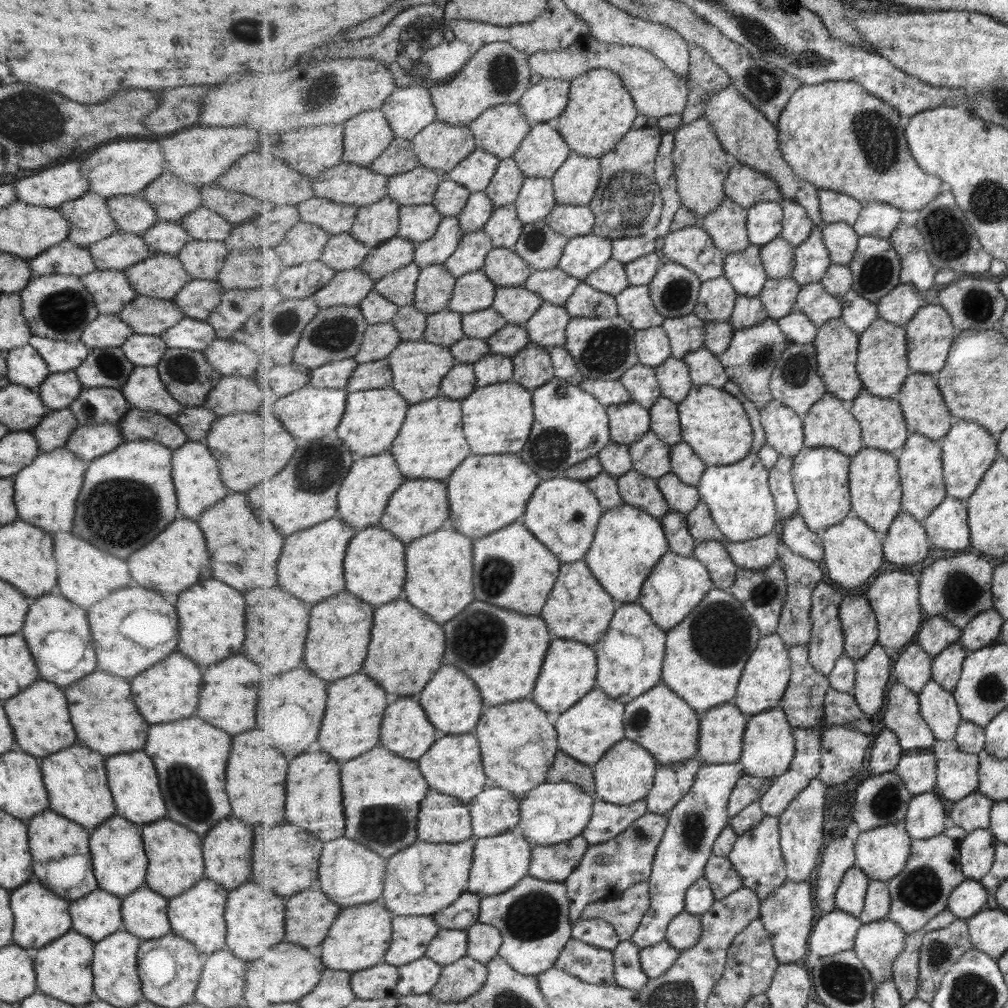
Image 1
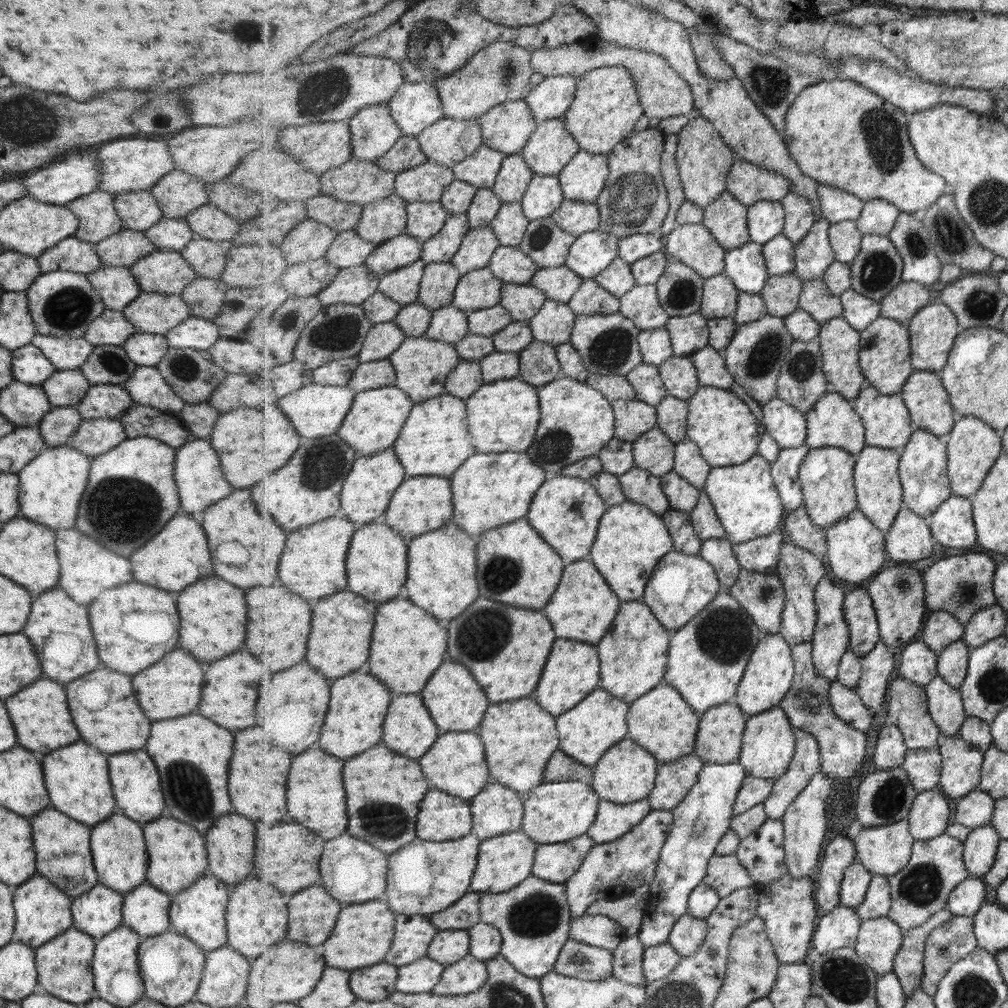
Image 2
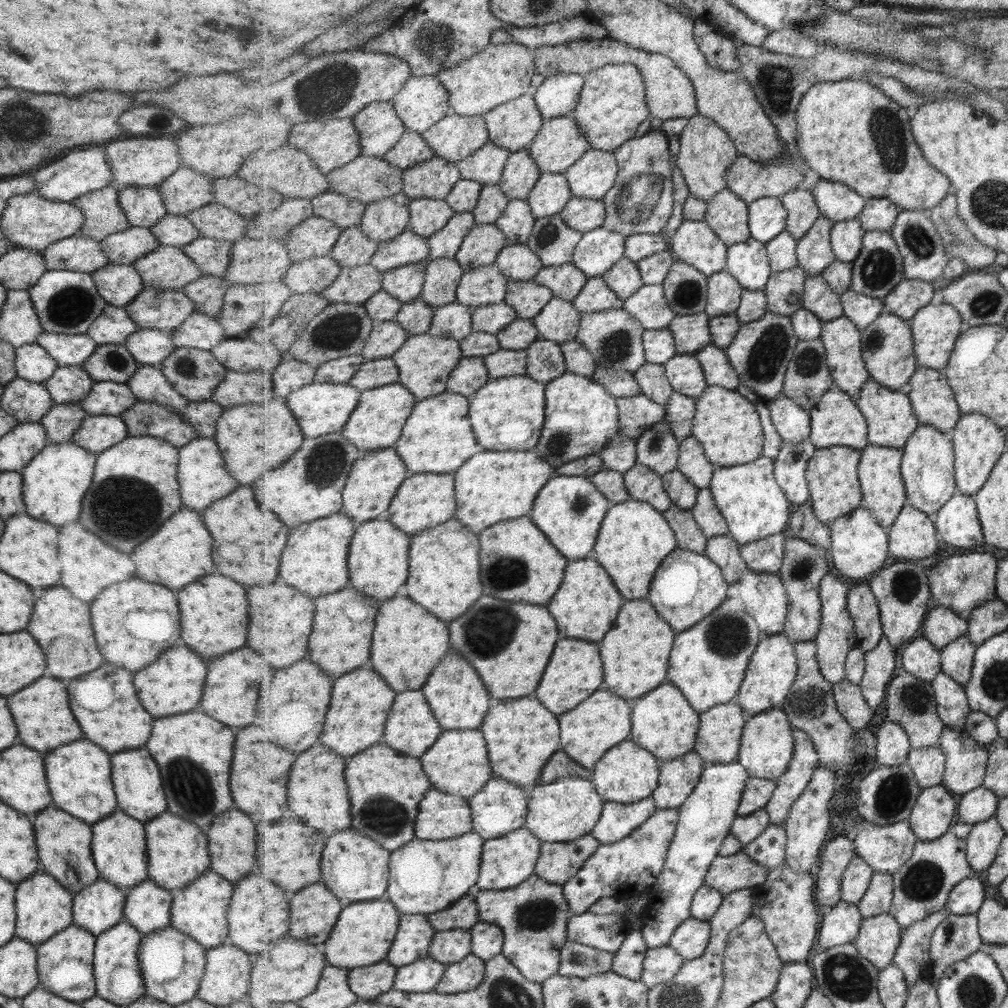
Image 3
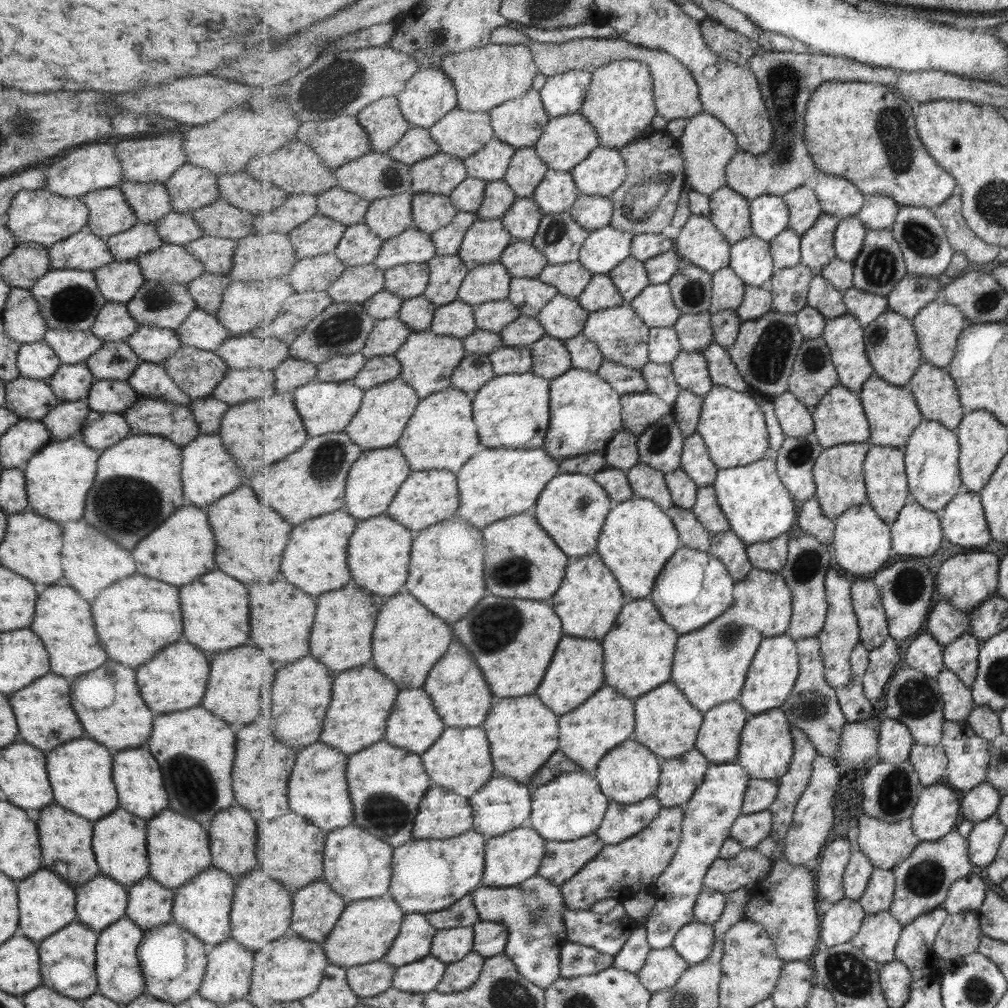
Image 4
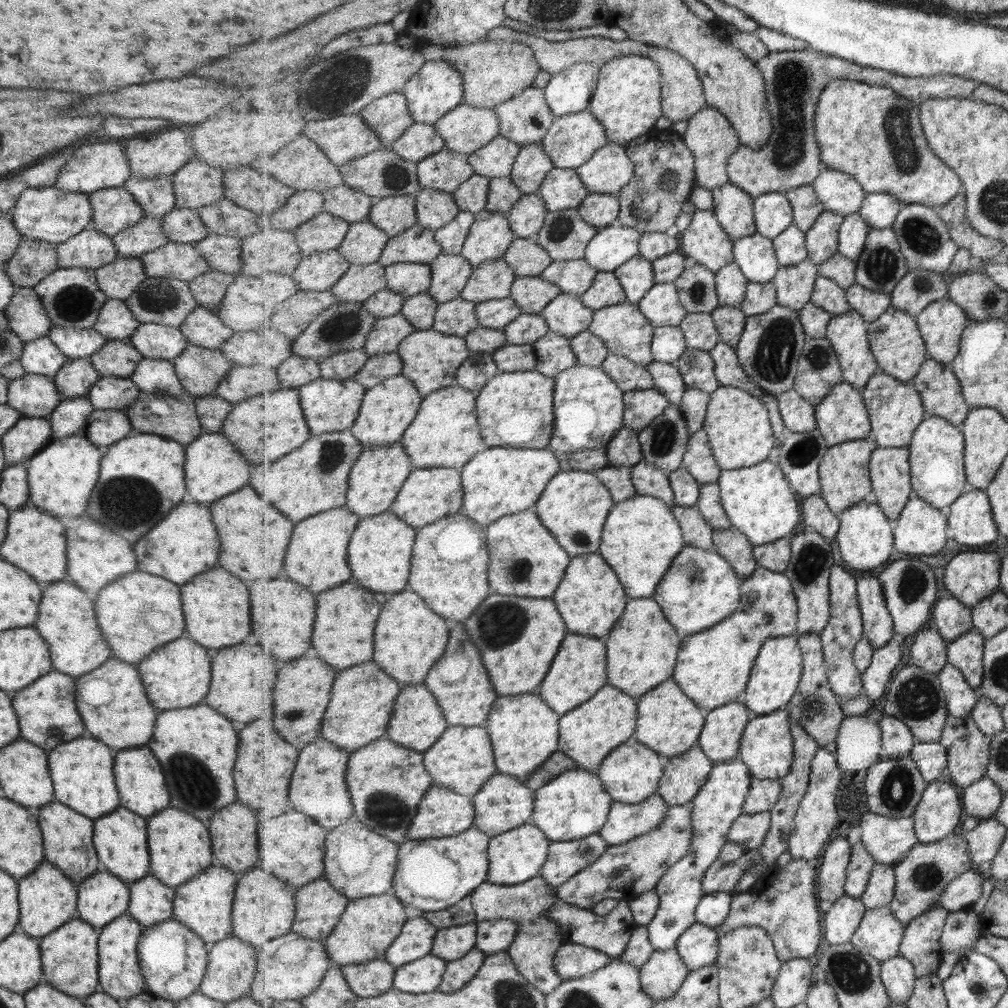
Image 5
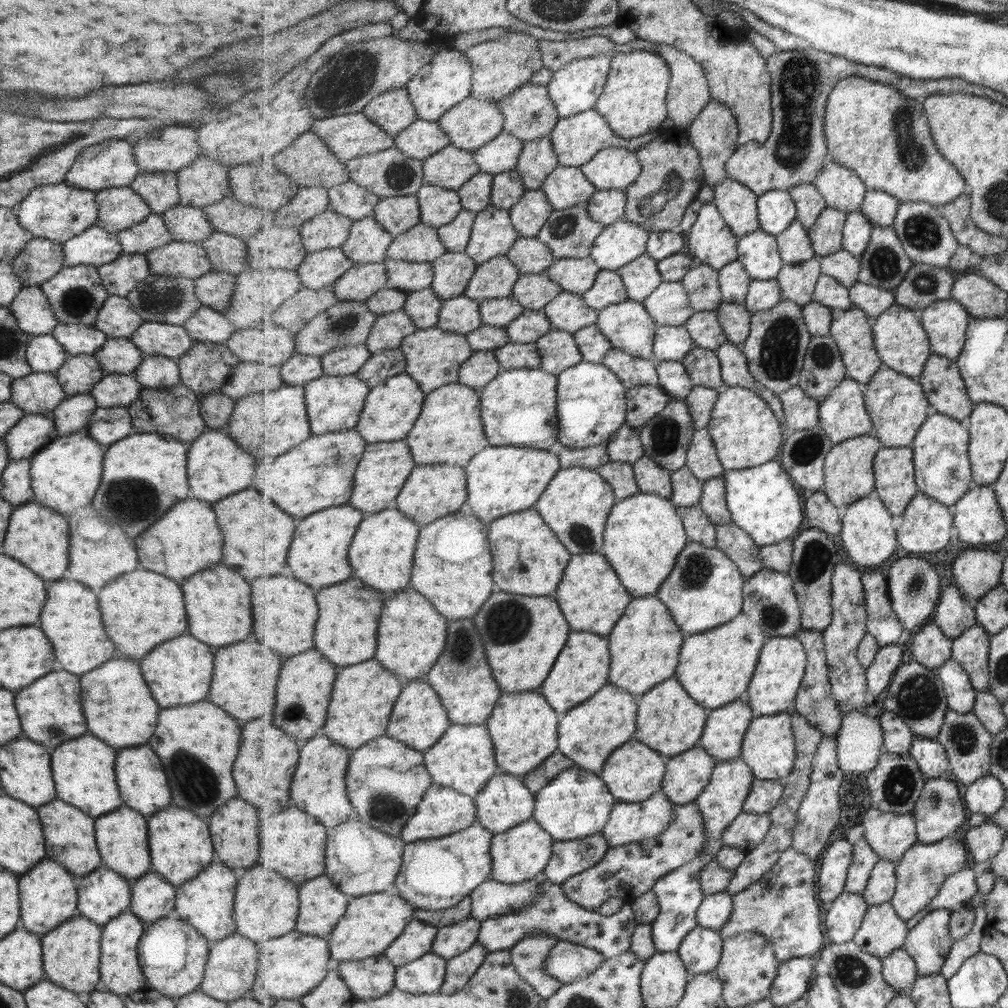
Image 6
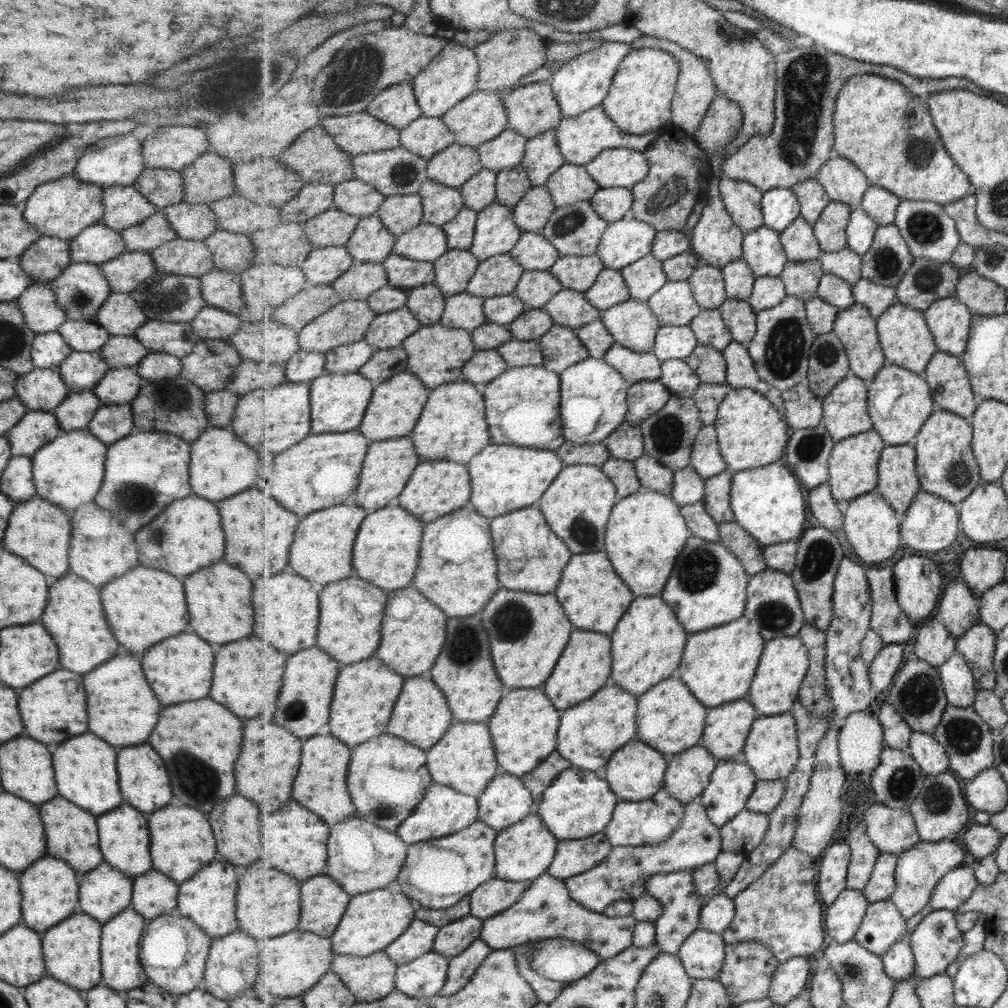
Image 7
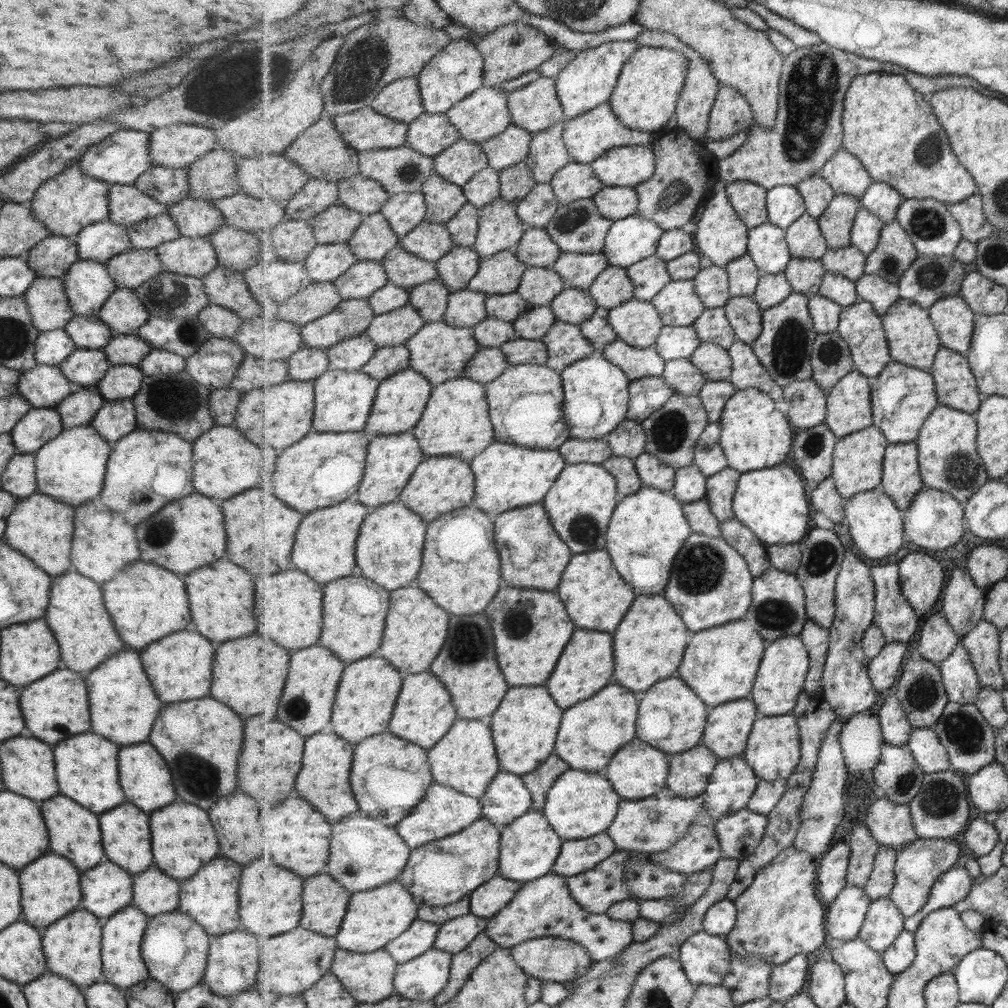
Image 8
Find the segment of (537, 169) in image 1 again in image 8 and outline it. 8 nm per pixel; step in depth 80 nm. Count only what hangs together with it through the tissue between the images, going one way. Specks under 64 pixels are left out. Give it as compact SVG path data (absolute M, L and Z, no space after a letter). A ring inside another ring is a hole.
M608 103L599 106L598 109L581 114L575 119L567 120L567 127L564 130L564 141L570 150L573 161L579 164L589 165L597 158L605 154L609 149L622 146L637 146L650 144L655 137L654 132L645 130L633 130L619 121L615 111Z

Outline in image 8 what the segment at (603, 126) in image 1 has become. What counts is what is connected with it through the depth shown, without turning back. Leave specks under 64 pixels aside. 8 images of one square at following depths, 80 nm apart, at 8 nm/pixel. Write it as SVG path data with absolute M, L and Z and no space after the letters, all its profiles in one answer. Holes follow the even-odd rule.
M641 47L623 68L618 86L608 104L623 125L633 130L654 132L668 125L676 116L678 100L687 82L687 70L689 59L685 53L665 48Z

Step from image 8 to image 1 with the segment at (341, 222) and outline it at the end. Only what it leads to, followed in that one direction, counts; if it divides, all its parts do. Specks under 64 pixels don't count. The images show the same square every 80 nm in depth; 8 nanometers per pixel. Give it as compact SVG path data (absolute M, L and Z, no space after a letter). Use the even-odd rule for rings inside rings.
M299 222L275 247L286 267L320 260L326 244L333 236L323 227L311 222Z

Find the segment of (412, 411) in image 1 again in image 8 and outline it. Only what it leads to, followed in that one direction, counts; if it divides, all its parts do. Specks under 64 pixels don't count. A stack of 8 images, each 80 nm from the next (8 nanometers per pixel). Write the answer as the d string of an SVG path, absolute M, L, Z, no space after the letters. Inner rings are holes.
M463 376L434 386L427 408L411 432L419 439L425 456L456 456L470 463L496 440L483 383Z

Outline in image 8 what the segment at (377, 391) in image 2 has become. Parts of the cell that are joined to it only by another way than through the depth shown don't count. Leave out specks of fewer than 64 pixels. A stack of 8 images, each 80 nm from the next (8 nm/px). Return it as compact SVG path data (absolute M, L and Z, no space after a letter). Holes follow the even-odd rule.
M409 367L385 379L378 388L377 396L365 428L365 435L371 440L384 434L399 434L410 431L418 424L427 408L434 385L419 371Z

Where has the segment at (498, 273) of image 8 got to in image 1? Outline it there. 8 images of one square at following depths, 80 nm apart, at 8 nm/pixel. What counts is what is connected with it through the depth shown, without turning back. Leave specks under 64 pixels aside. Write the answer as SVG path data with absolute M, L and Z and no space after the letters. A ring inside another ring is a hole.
M482 269L460 276L454 289L448 308L463 315L491 308L498 293L498 286Z

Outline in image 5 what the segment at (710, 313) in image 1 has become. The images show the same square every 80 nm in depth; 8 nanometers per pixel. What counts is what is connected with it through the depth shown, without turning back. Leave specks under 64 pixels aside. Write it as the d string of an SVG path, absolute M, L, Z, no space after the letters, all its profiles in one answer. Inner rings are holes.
M735 262L716 272L720 306L741 306L746 300L749 281L741 267Z

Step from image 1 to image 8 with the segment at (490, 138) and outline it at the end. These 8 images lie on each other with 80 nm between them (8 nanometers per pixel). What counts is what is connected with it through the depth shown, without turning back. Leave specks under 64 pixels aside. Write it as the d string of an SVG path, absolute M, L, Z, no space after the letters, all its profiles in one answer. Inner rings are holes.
M542 77L529 85L508 92L513 124L536 134L565 119L556 79Z

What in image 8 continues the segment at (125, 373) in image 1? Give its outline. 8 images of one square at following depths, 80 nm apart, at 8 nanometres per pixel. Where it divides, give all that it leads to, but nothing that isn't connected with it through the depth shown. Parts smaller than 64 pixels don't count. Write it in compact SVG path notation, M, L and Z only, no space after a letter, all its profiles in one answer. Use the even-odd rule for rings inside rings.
M114 334L101 350L111 366L123 364L137 366L151 349L135 334Z

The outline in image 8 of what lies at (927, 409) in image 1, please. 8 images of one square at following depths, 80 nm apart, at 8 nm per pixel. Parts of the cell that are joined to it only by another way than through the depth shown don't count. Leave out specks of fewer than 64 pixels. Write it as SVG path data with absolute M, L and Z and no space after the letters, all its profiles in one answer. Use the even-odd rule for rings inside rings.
M942 347L936 354L931 373L941 404L969 414L979 410L984 396L966 355Z

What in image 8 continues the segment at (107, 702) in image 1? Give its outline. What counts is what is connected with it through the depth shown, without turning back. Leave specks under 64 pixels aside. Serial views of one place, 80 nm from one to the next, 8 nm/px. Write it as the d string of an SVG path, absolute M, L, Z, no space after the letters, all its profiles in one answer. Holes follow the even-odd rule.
M131 650L119 652L117 656L105 660L101 666L91 670L85 678L91 714L91 732L99 734L119 746L145 742L151 726L159 714L161 702L155 698L143 670L139 656Z

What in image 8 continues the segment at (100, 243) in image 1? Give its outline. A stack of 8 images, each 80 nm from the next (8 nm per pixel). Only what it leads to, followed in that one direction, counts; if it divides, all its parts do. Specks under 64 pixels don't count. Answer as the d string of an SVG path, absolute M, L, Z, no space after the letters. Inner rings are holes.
M166 212L126 227L125 232L130 248L133 249L154 249L161 243L180 237L178 229Z

